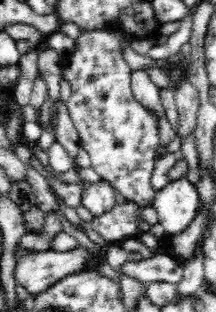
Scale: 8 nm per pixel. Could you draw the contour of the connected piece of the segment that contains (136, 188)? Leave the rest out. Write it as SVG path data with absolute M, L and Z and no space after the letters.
M84 31L77 50L65 57L63 78L71 83L67 100L69 115L80 146L88 152L92 168L104 181L140 209L152 207L156 189L152 184L160 146L160 117L141 104L131 90L132 69L124 61L125 43L116 32Z

